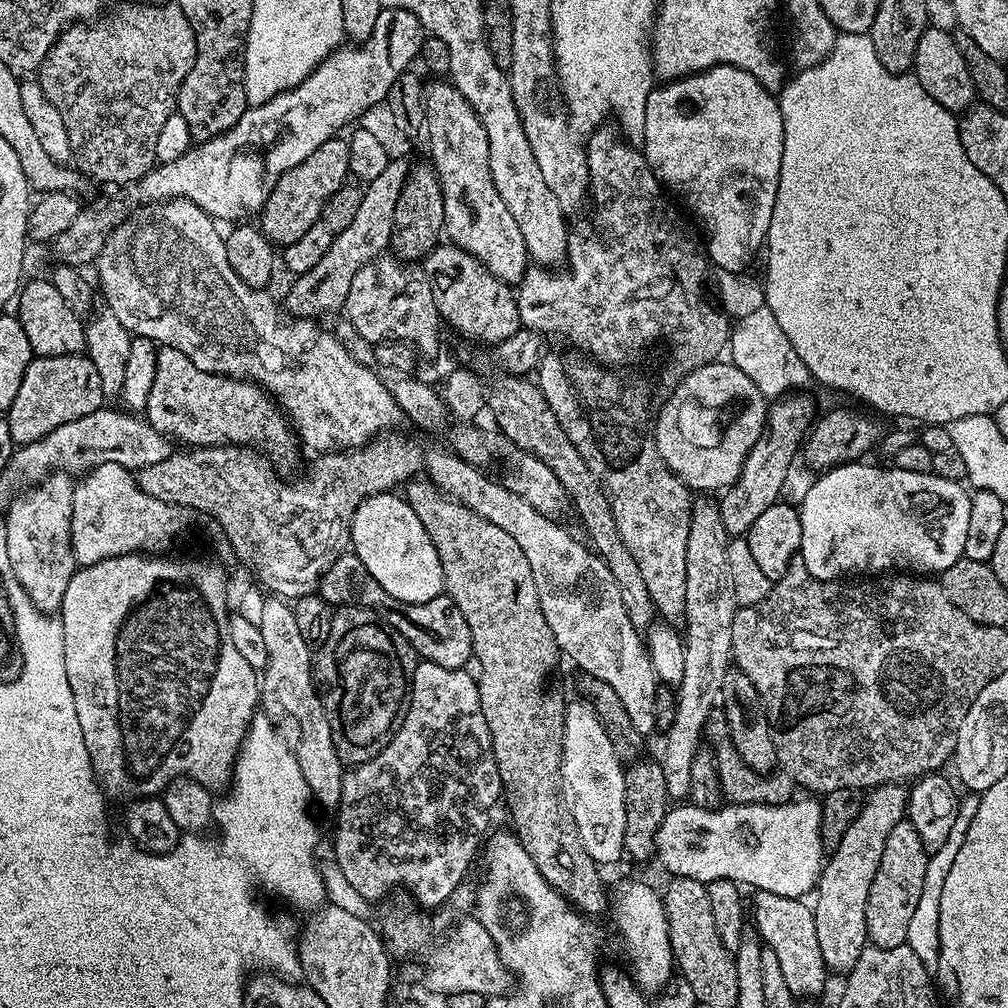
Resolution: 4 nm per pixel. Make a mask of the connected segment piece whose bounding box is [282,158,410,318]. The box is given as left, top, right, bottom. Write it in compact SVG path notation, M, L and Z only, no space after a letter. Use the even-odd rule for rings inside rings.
M389 159L386 170L378 174L378 178L367 181L362 188L362 202L358 205L356 216L350 221L346 230L335 233L330 250L306 274L295 277L291 282L292 289L288 297L282 300L283 307L288 308L296 318L320 318L327 312L340 312L346 298L350 294L350 284L358 270L372 260L385 255L392 242L394 226L394 208L398 206L398 194L402 194L402 186L410 171L409 161Z

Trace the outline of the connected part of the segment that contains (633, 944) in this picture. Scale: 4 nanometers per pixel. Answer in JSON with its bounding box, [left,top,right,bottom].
[610,880,674,993]

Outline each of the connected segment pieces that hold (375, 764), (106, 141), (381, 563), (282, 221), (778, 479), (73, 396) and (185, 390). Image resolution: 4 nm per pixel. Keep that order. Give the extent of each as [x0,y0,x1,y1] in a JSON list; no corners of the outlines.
[[334,660,502,908],[38,2,194,186],[350,491,444,604],[258,138,350,249],[718,394,817,537],[6,355,105,445],[142,347,298,458]]

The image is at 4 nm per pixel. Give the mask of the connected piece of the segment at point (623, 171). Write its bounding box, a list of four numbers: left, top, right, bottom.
[516,130,732,622]

